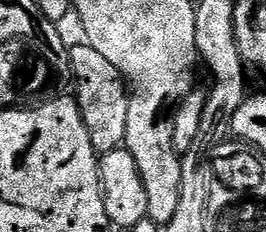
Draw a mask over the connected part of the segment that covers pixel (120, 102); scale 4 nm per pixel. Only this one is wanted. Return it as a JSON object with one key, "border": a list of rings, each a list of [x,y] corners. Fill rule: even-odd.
{"border":[[[87,43],[72,45],[68,57],[72,60],[71,80],[76,80],[74,100],[80,106],[80,114],[86,123],[86,131],[90,135],[90,143],[97,154],[103,155],[123,146],[126,139],[126,119],[130,115],[130,86],[123,75]]]}

